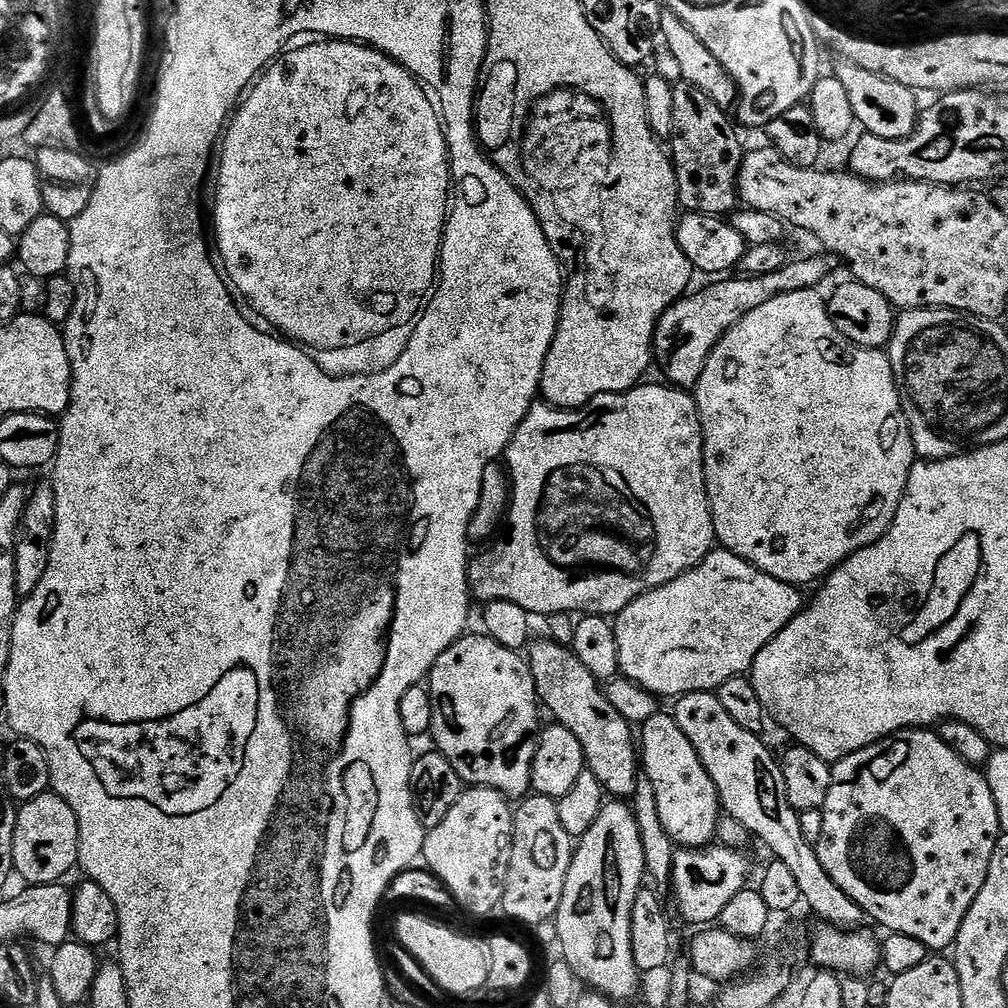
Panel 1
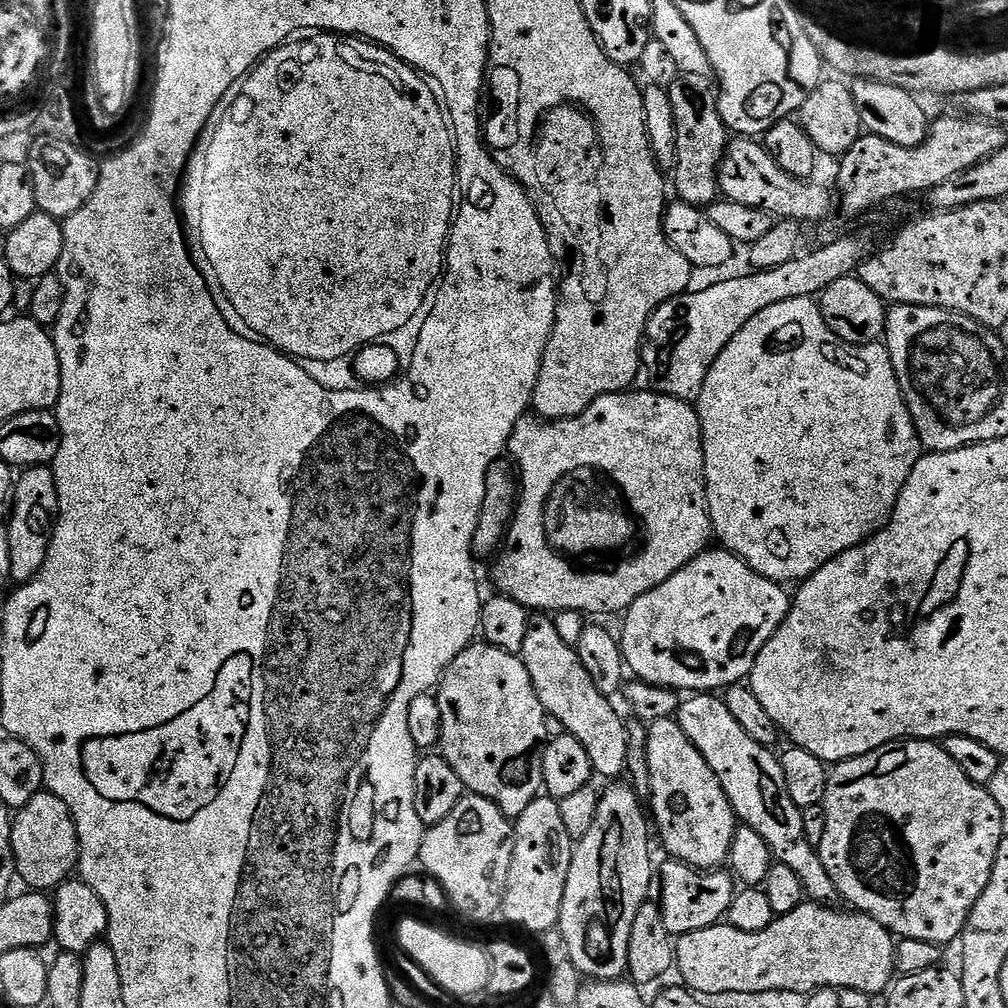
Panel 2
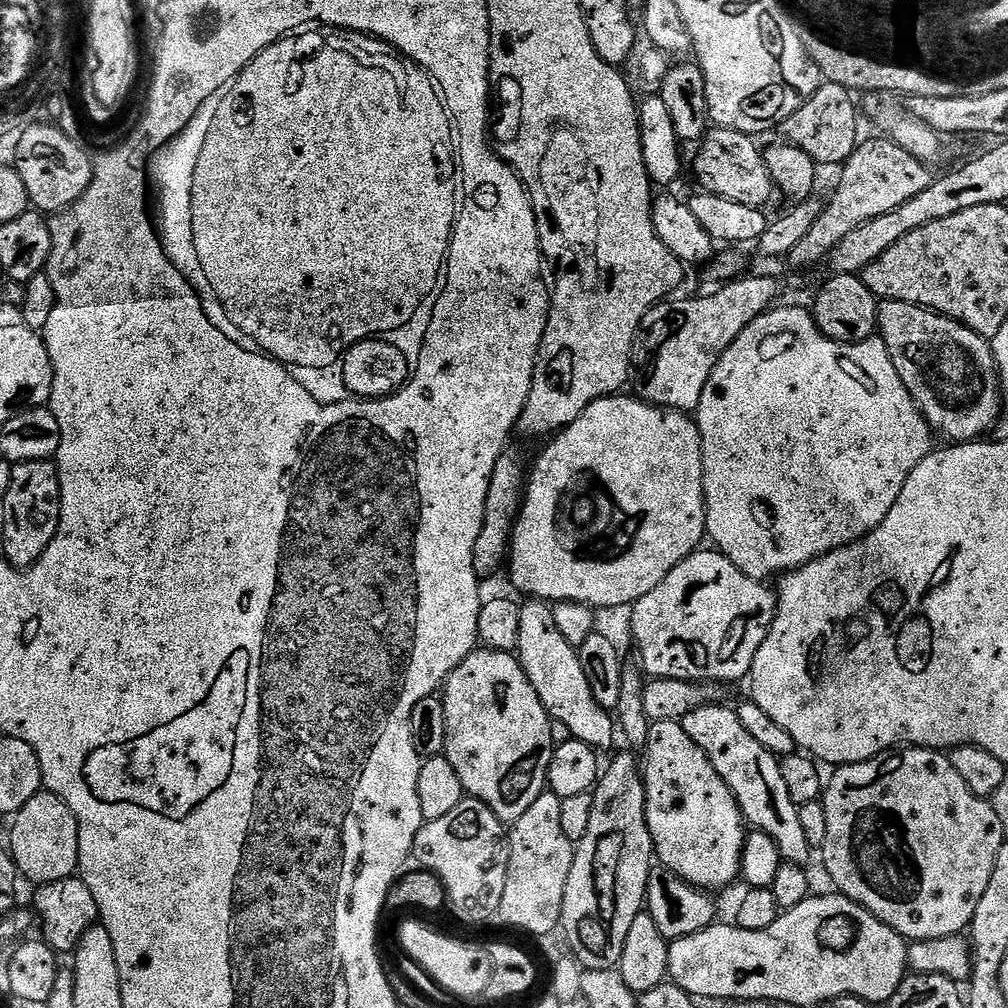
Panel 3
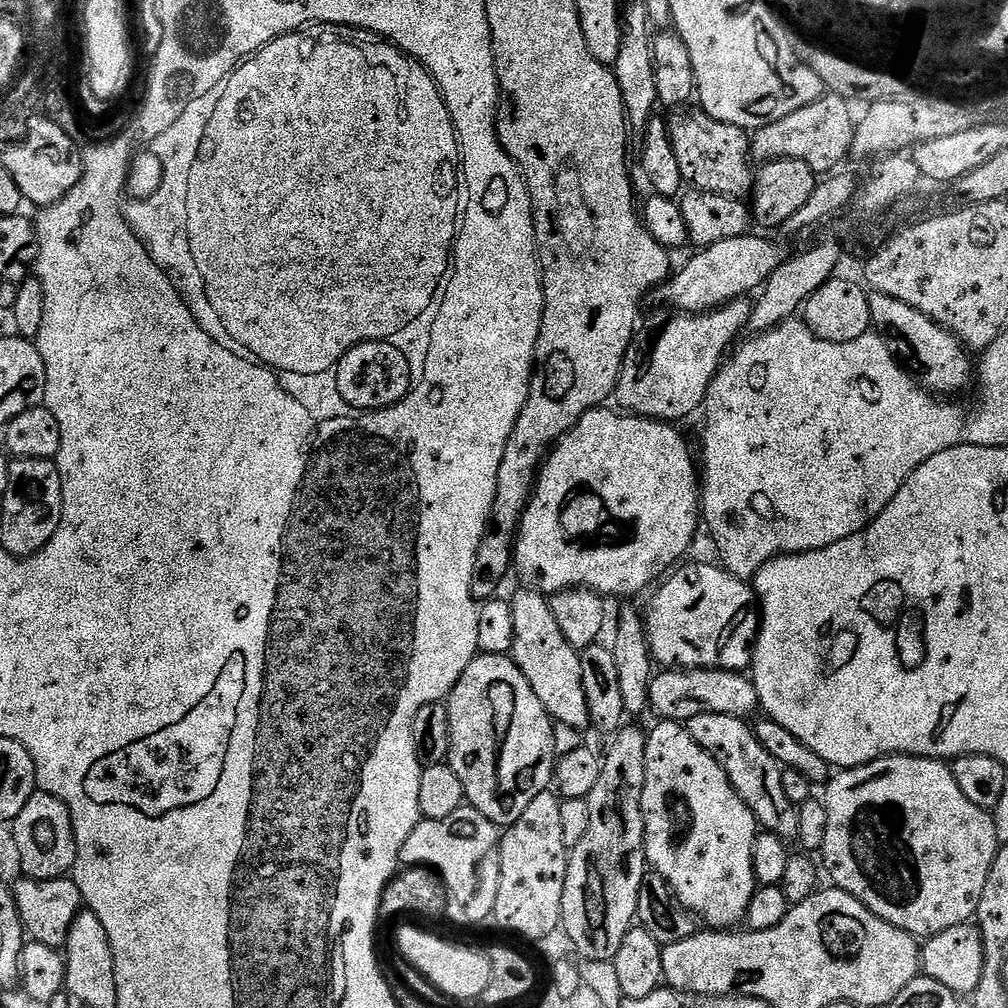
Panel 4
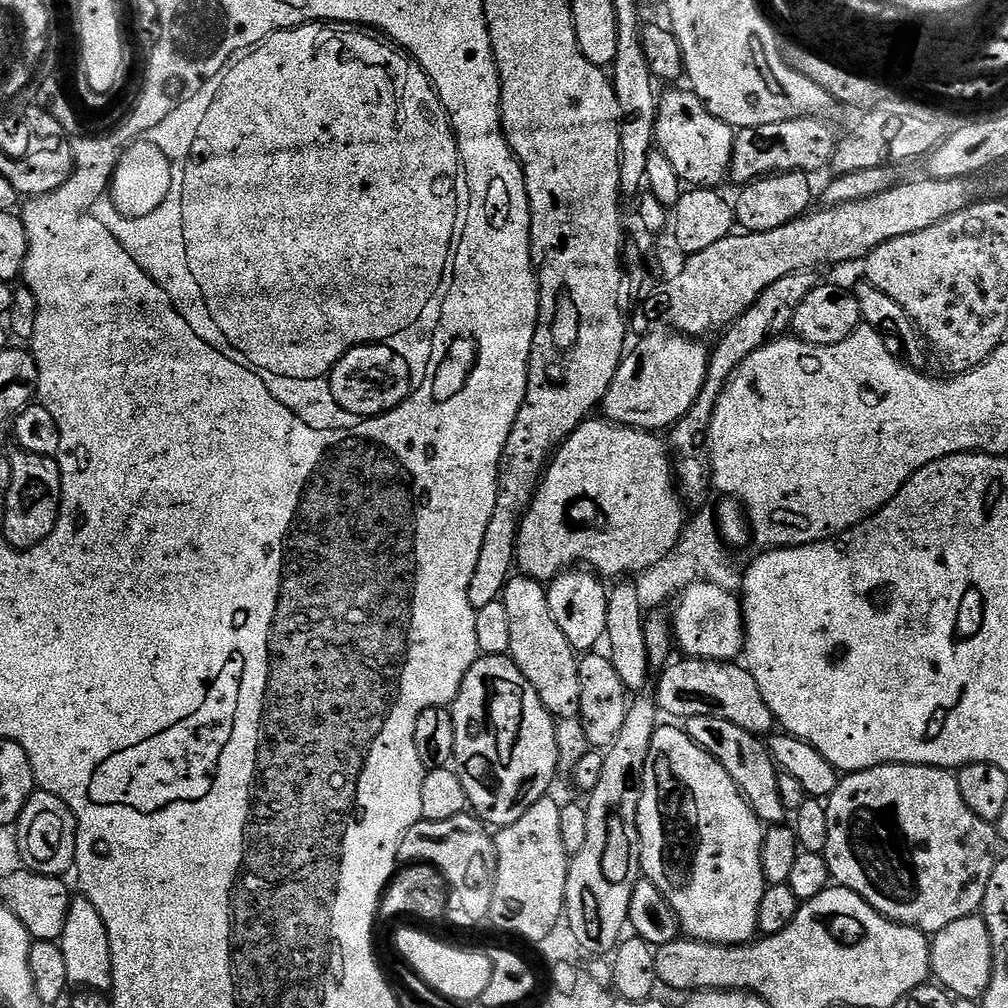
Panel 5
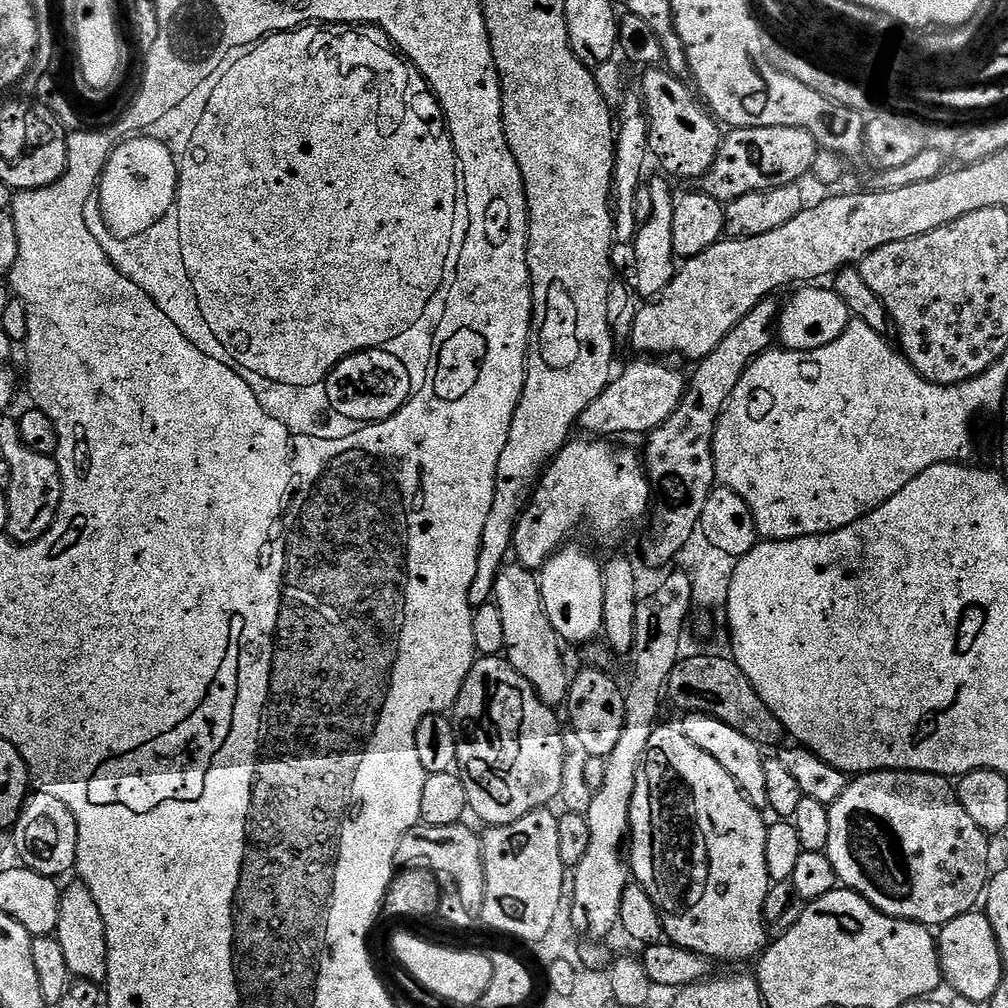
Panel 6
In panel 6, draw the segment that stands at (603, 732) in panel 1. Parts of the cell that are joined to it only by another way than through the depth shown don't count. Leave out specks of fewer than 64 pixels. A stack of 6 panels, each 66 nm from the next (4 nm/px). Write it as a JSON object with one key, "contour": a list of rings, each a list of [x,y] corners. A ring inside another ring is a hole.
{"contour":[[[519,562],[505,563],[492,591],[492,600],[502,614],[502,626],[506,626],[506,646],[503,655],[509,666],[518,670],[526,682],[549,706],[563,705],[568,698],[570,671],[564,665],[564,652],[560,635],[550,626],[546,610],[542,606],[542,590],[537,573]]]}

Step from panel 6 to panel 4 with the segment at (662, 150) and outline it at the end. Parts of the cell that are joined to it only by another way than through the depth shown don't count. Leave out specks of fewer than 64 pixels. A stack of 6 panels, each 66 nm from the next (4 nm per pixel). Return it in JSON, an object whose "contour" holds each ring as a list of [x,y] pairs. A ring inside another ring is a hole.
{"contour":[[[703,110],[695,111],[678,117],[676,121],[673,119],[668,129],[685,185],[701,192],[713,192],[733,198],[747,197],[753,190],[754,181],[749,133],[738,126],[710,118]]]}

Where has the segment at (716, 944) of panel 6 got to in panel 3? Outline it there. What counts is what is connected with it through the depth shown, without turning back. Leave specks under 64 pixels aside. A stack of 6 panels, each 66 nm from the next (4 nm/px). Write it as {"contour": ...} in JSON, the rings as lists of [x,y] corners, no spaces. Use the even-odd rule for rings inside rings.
{"contour":[[[671,720],[653,724],[648,735],[648,747],[642,752],[642,775],[646,822],[652,835],[655,859],[669,872],[678,874],[678,878],[696,888],[717,890],[716,888],[724,888],[735,880],[739,881],[746,835],[745,818],[740,813],[740,807],[730,786],[722,782],[710,758],[706,758],[706,754],[697,746],[694,738],[686,734],[681,721]]]}

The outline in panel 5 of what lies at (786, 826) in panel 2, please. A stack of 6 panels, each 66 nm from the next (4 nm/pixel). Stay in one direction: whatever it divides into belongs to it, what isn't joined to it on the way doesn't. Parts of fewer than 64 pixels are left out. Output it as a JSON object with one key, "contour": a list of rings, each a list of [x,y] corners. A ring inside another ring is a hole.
{"contour":[[[709,716],[690,718],[686,721],[686,731],[695,744],[702,746],[702,750],[710,753],[722,766],[722,770],[726,770],[726,774],[734,778],[738,790],[744,795],[746,802],[761,822],[768,826],[785,823],[786,809],[782,802],[782,794],[778,794],[778,769],[772,760],[772,755],[768,752],[767,743],[761,737],[751,736],[746,730],[742,730],[742,726],[734,726],[734,722],[726,722],[722,718],[710,718]]]}

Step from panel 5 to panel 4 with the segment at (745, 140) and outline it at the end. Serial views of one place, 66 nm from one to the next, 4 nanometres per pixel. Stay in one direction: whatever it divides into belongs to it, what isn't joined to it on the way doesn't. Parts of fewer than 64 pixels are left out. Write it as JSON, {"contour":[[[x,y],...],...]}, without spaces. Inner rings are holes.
{"contour":[[[825,94],[819,100],[778,118],[766,126],[755,129],[750,136],[750,156],[753,161],[797,159],[806,162],[810,170],[817,174],[831,174],[841,167],[844,159],[849,159],[852,139],[856,133],[856,124],[849,101],[840,96]]]}

